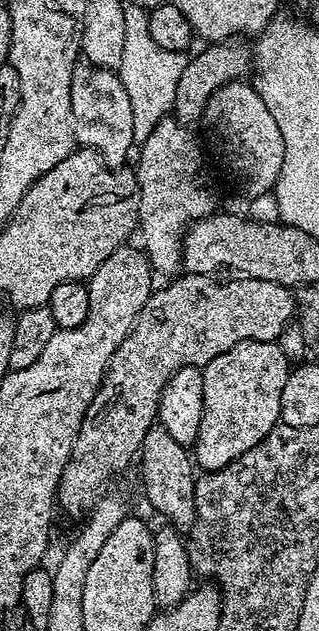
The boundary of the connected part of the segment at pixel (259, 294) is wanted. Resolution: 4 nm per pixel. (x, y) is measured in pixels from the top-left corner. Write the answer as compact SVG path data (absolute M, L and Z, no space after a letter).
M183 273L172 278L168 287L152 290L131 332L107 362L103 384L81 421L71 460L59 478L60 512L84 516L101 497L107 481L130 463L132 466L145 433L156 422L161 393L177 369L201 369L241 341L274 343L296 318L297 299L286 287L246 277L231 277L228 283L217 280L210 275Z

